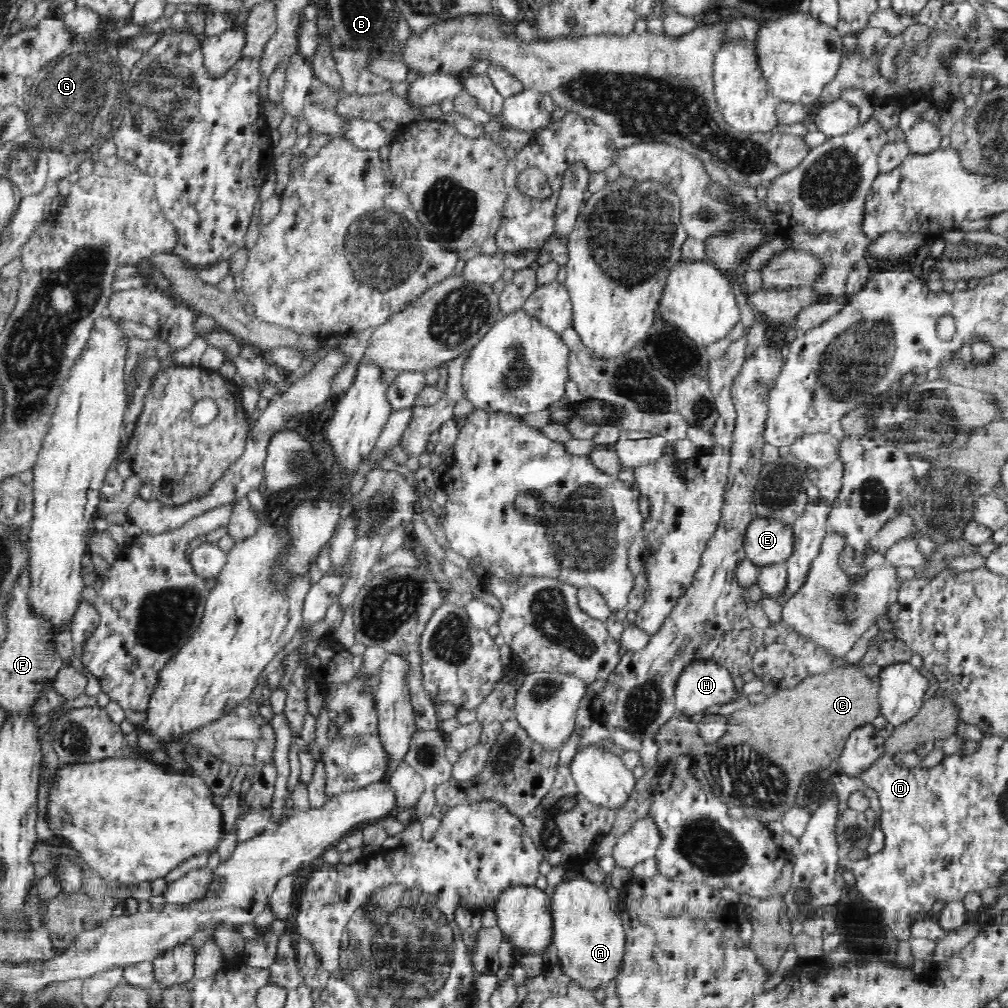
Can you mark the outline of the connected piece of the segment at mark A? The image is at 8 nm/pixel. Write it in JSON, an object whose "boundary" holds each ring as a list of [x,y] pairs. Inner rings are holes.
{"boundary":[[[583,874],[566,879],[554,888],[554,946],[564,972],[586,990],[605,988],[620,974],[626,957],[626,931],[622,919],[614,912],[614,901],[606,885],[598,885]]]}

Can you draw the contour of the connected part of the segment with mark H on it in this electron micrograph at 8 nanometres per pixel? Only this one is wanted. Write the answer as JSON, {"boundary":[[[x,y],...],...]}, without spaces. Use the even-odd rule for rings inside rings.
{"boundary":[[[696,660],[696,664],[688,666],[679,679],[675,691],[675,706],[680,714],[692,717],[704,714],[709,707],[736,705],[741,700],[740,692],[734,686],[734,677],[727,669],[718,666],[714,661]]]}

